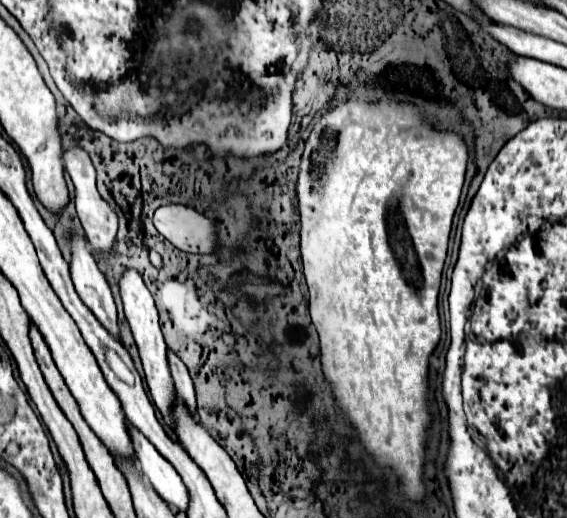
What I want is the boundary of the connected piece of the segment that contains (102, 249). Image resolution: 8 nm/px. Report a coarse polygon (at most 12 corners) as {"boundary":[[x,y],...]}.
{"boundary":[[86,151],[64,153],[76,187],[76,211],[90,247],[104,263],[118,217],[96,189]]}

